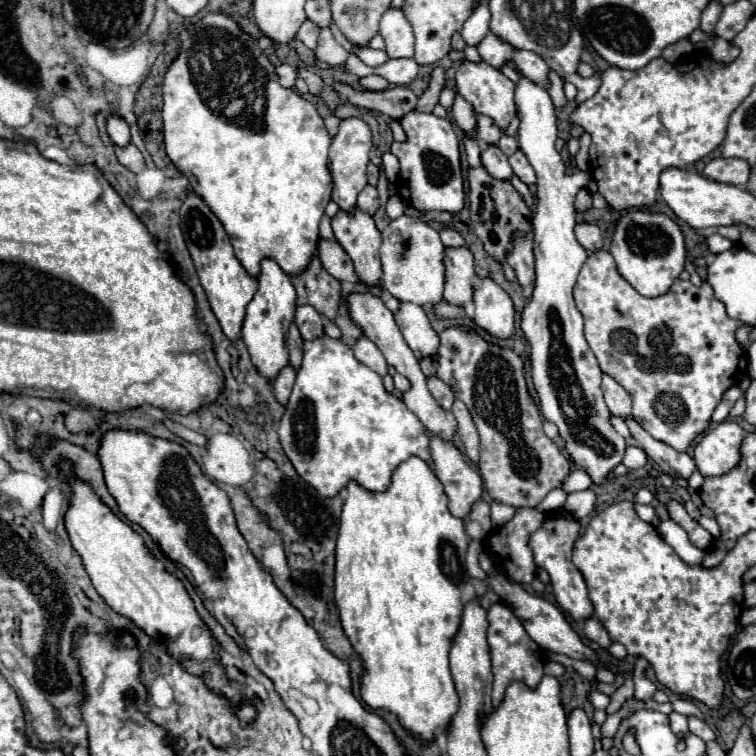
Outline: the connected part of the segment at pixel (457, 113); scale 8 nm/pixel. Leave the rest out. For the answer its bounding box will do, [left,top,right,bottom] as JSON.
[451,93,477,139]

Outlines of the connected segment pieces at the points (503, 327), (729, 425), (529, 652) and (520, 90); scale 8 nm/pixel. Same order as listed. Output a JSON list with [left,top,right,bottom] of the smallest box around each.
[[475,277,515,339],[695,421,745,475],[487,603,543,707],[515,75,627,487]]

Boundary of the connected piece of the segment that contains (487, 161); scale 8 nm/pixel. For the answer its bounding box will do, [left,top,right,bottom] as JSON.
[481,145,513,181]

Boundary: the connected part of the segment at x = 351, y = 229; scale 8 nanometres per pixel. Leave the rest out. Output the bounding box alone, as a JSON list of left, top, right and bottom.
[333,209,381,287]

